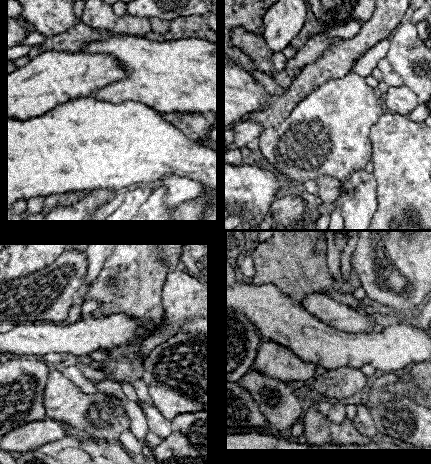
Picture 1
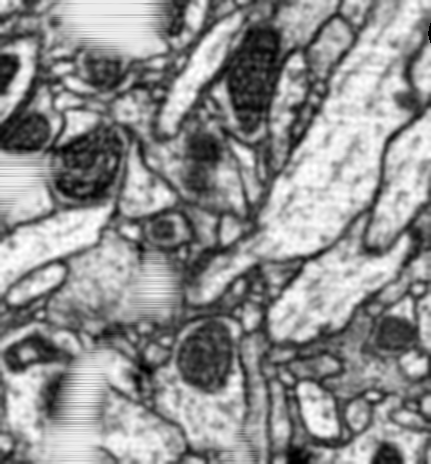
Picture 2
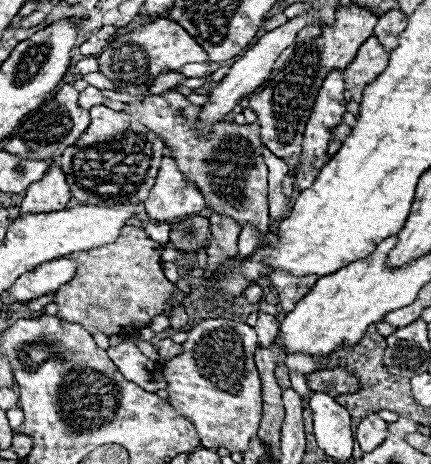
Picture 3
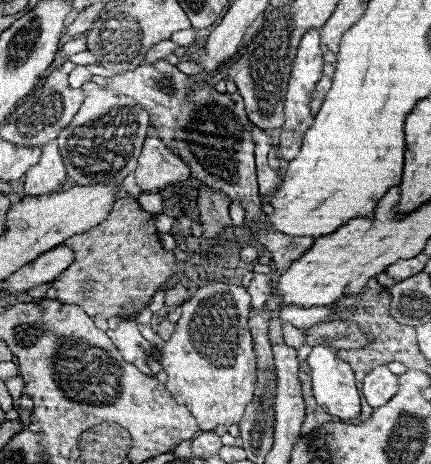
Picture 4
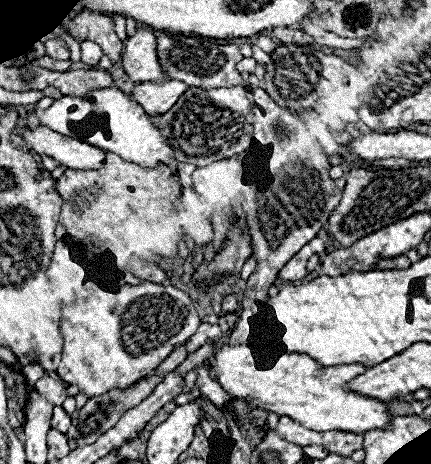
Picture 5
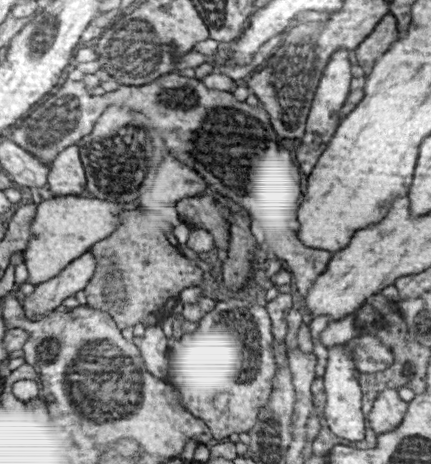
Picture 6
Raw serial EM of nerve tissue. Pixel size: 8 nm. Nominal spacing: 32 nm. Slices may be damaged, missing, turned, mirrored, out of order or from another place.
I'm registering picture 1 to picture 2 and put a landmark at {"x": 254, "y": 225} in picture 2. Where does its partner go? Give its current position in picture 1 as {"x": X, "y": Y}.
{"x": 166, "y": 173}

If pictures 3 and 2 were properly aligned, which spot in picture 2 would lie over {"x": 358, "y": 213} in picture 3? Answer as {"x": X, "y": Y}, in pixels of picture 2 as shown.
{"x": 332, "y": 189}

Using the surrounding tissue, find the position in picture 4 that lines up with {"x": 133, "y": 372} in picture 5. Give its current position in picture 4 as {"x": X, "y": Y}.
{"x": 247, "y": 375}

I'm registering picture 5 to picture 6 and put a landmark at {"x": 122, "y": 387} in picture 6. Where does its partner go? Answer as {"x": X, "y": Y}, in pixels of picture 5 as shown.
{"x": 16, "y": 261}

